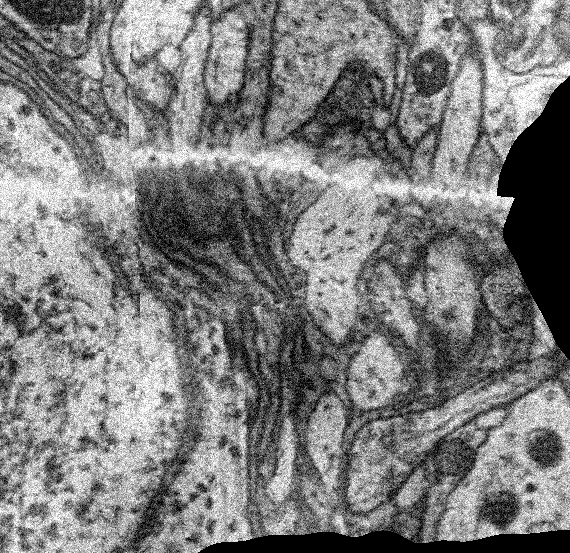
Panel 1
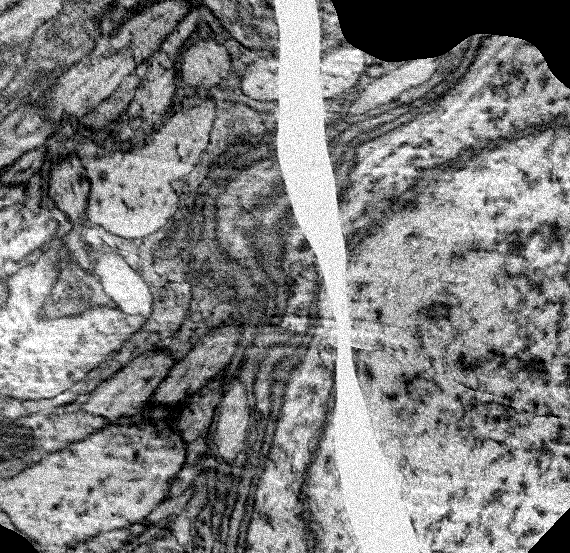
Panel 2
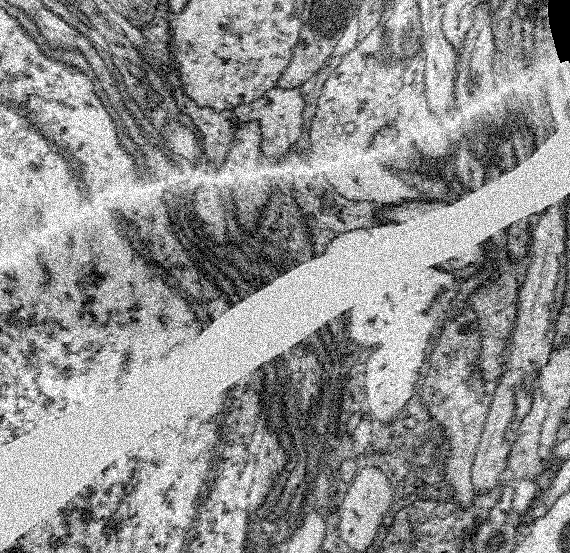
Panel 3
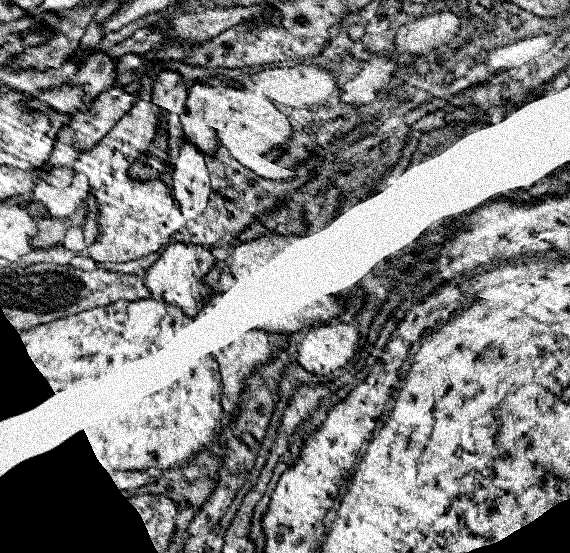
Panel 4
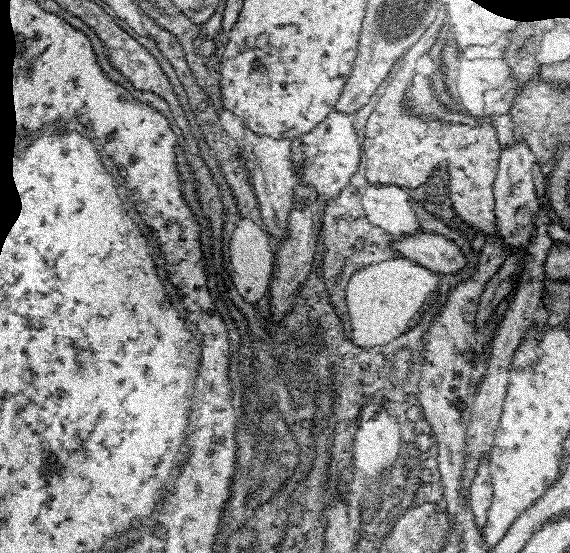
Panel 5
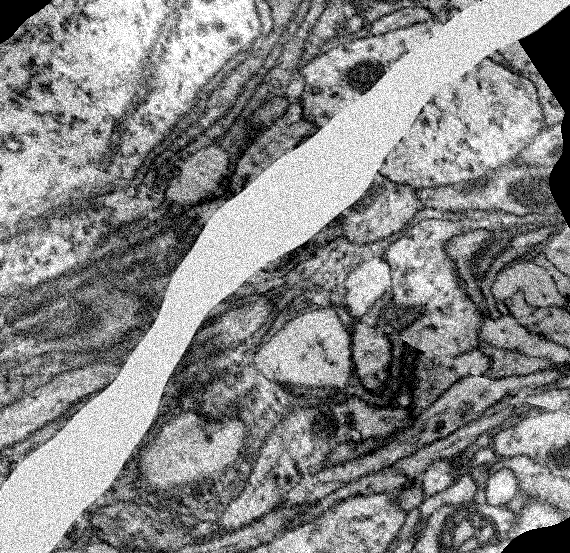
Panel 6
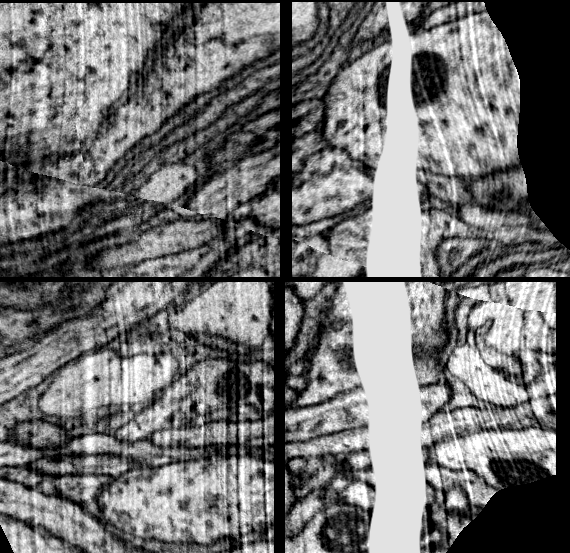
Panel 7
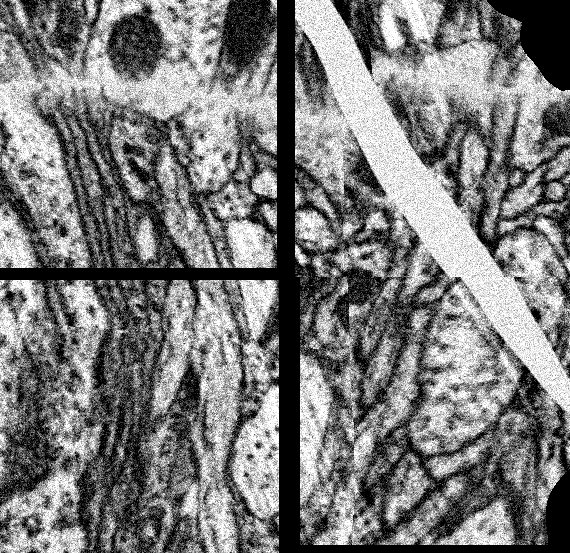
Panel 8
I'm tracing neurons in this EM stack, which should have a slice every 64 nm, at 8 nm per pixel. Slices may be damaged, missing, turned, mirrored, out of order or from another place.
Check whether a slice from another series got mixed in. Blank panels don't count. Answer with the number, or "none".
none

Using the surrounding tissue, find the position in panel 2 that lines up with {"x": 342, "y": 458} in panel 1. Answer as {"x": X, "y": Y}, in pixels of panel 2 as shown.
{"x": 332, "y": 48}

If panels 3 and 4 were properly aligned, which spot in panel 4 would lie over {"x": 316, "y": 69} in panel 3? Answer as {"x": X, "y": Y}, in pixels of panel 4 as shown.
{"x": 111, "y": 276}

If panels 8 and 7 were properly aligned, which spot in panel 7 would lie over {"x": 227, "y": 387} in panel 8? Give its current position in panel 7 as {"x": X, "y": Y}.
{"x": 122, "y": 316}

